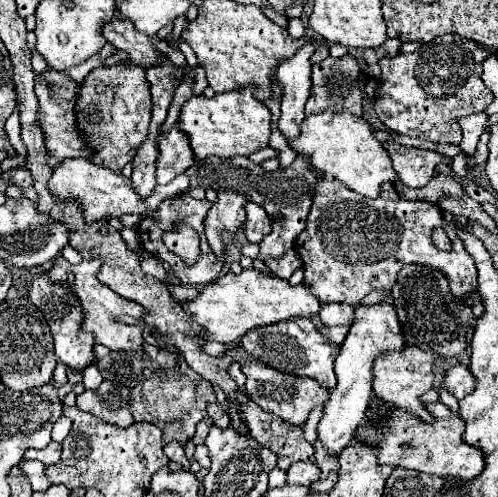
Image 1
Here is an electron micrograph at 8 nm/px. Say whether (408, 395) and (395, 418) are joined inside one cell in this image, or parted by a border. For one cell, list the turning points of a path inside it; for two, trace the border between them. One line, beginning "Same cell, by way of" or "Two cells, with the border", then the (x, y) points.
Two cells, with the border (392, 407), (402, 408), (422, 421), (431, 421), (432, 416), (426, 409), (426, 405)

